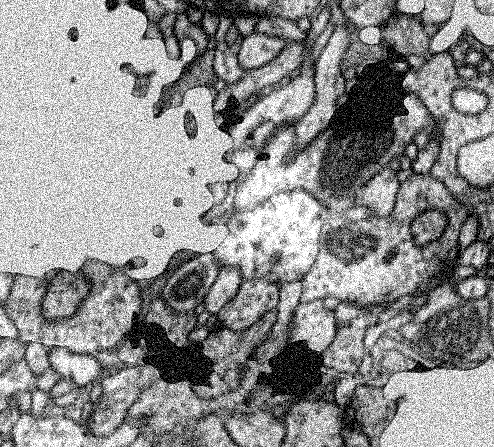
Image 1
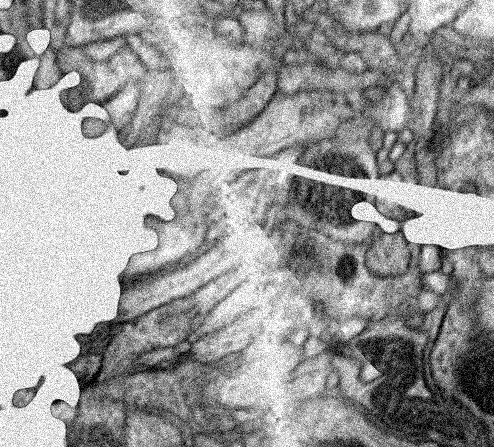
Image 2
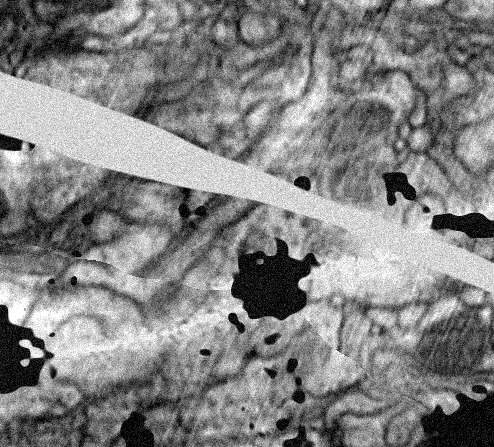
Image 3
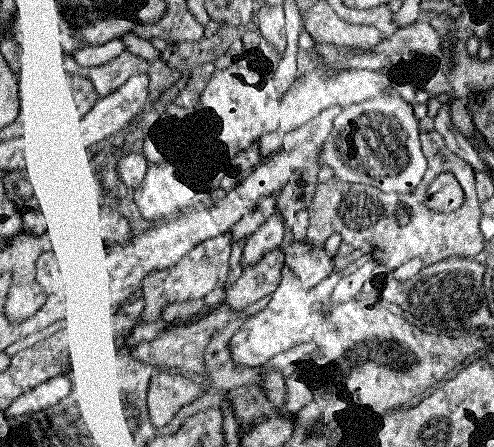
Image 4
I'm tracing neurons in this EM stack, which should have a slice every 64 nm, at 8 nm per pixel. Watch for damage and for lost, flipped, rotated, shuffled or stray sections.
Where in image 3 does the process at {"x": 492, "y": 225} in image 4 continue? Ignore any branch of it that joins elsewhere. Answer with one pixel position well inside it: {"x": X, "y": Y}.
{"x": 483, "y": 250}

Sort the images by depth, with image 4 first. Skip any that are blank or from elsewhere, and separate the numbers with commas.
4, 2, 3, 1

